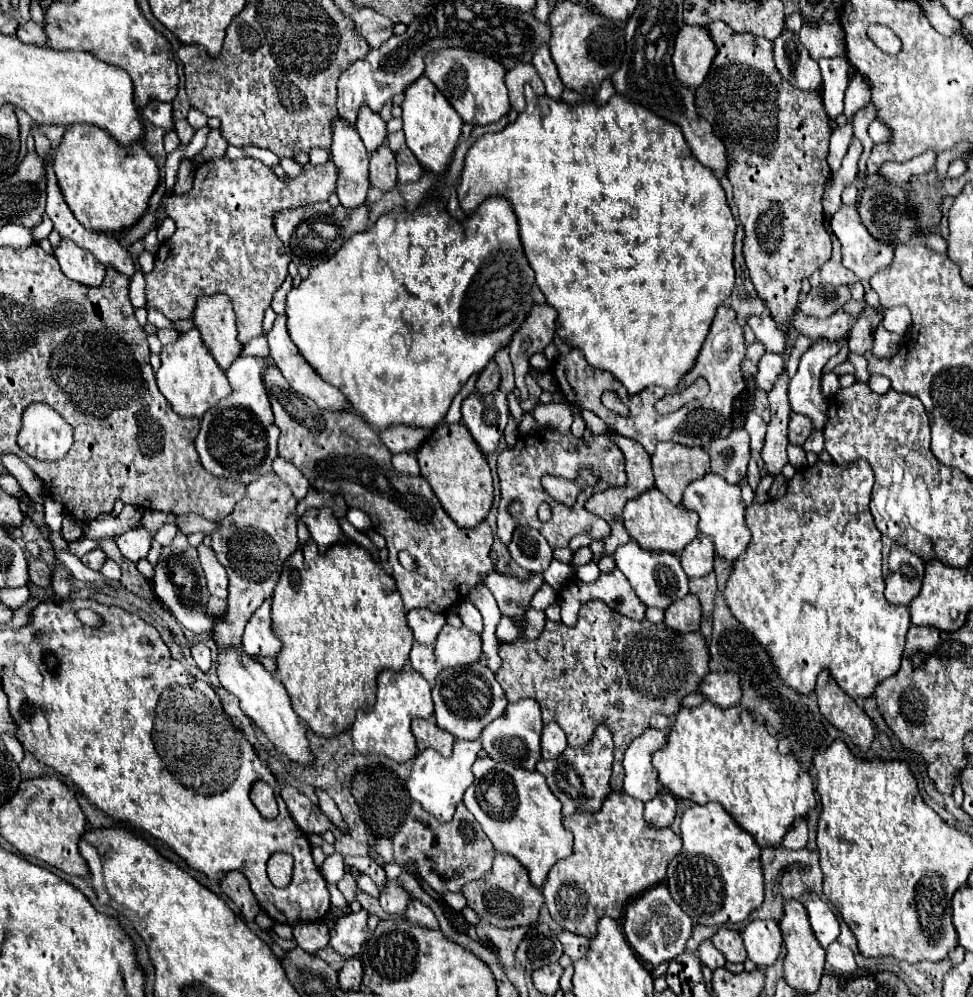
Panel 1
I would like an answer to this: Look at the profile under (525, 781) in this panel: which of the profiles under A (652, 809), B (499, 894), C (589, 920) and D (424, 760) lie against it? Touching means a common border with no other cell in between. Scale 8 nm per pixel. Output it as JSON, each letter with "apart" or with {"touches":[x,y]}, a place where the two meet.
{"A":"apart","B":{"touches":[523,865]},"C":{"touches":[564,857]},"D":{"touches":[472,781]}}

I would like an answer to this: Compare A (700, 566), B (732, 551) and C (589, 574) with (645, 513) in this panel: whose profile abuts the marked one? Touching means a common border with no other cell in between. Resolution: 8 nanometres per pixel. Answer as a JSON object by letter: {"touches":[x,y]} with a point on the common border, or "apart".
{"A":{"touches":[689,543]},"B":{"touches":[695,513]},"C":"apart"}

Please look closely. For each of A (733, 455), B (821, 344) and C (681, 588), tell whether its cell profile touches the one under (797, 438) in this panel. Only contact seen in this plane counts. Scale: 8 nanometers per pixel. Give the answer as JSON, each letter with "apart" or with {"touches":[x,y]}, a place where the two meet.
{"A":"apart","B":{"touches":[806,416]},"C":"apart"}

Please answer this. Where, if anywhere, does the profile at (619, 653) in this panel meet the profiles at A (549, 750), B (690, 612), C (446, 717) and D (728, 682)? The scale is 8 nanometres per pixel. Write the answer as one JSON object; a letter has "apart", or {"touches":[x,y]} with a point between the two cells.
{"A":{"touches":[561,729]},"B":{"touches":[678,631]},"C":{"touches":[501,689]},"D":{"touches":[702,679]}}

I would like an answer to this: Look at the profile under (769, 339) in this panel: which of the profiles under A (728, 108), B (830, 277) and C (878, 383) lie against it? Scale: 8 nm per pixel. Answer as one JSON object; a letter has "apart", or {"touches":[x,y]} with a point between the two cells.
{"A":{"touches":[775,323]},"B":"apart","C":"apart"}

